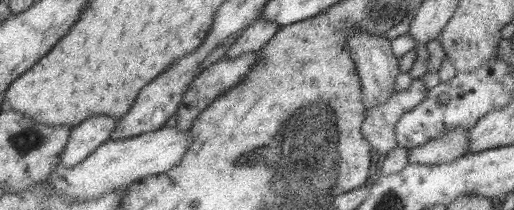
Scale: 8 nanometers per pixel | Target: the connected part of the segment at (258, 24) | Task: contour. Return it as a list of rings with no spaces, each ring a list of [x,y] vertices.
[[[261,17],[247,26],[233,40],[233,43],[224,51],[221,60],[234,58],[241,54],[246,54],[252,50],[262,49],[264,44],[274,36],[274,33],[280,28],[279,25],[263,20]]]

